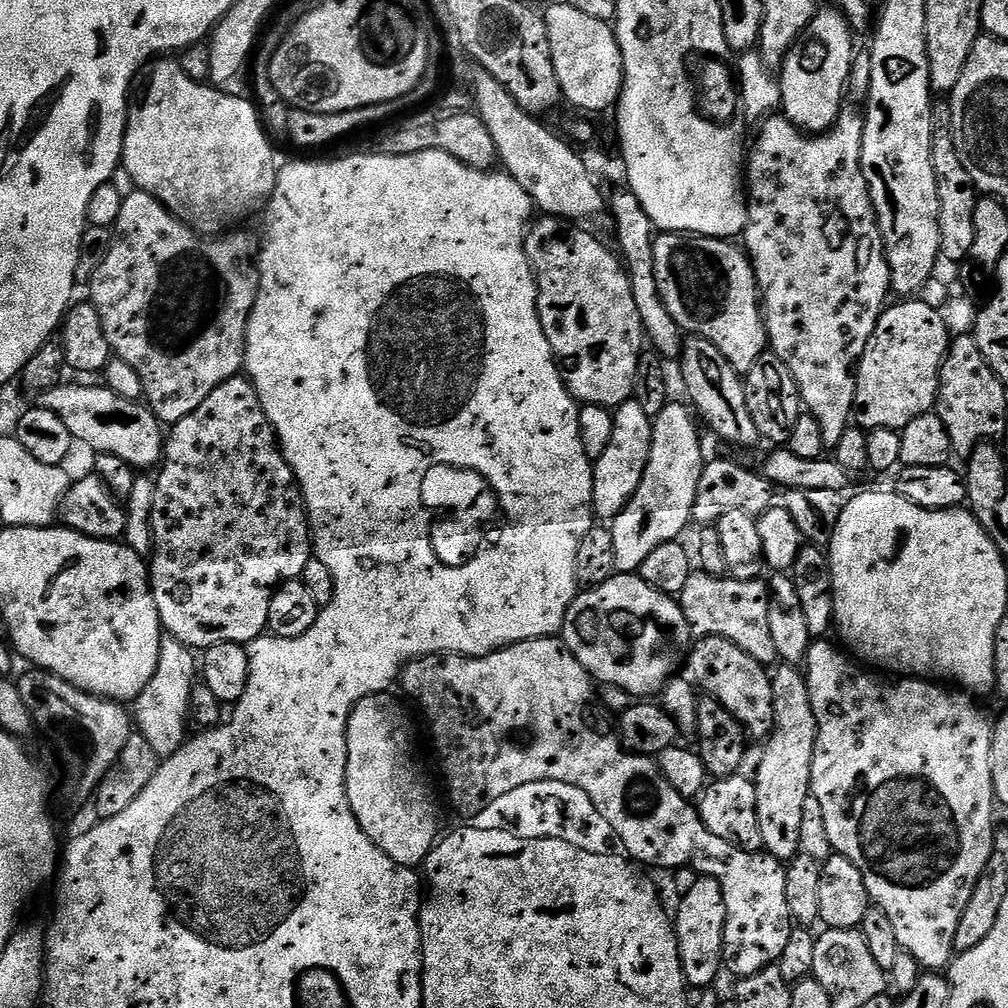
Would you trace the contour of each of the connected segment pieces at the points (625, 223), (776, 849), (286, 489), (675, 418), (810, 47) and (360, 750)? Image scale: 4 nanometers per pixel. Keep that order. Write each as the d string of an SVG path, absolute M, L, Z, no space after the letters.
M627 191L624 192L616 192L613 196L610 196L610 224L611 227L616 227L617 245L615 244L615 247L618 249L627 271L628 281L634 294L634 306L638 306L638 318L642 318L647 343L665 361L675 361L680 355L686 336L682 329L676 325L674 318L670 318L670 310L666 310L666 306L658 294L652 254L654 229L646 210L642 210L642 202L638 202L636 196L629 194Z
M781 663L775 671L771 673L774 694L773 730L772 735L763 741L765 753L762 755L762 766L758 767L758 772L754 775L754 783L758 794L758 830L762 830L763 851L781 862L791 862L794 857L801 855L802 806L806 798L812 795L812 763L818 738L818 718L814 718L808 678L803 671L795 664L786 663Z
M239 375L222 382L222 386L215 388L210 398L206 398L206 402L198 406L198 410L186 414L186 418L171 425L166 436L163 464L159 472L160 477L155 477L154 480L156 489L152 503L152 555L148 564L148 582L152 586L154 606L158 606L161 629L171 639L182 642L187 648L193 650L207 650L219 644L246 646L252 640L261 639L268 626L273 592L288 580L300 579L302 570L306 570L306 562L313 559L314 549L308 522L308 509L304 506L304 495L300 492L300 483L297 482L286 458L280 452L276 432L262 410L262 402L258 402L258 394L254 390L252 381Z
M670 402L653 419L650 456L642 474L642 482L634 498L630 498L627 506L610 524L614 534L617 573L639 573L642 562L646 562L653 550L658 550L658 546L671 540L679 541L684 527L689 527L694 510L694 494L698 494L698 478L702 478L706 455L700 449L697 421L693 413L685 408Z
M817 11L804 32L797 38L792 49L784 56L784 63L778 72L780 81L780 108L783 115L795 128L805 134L819 134L828 131L840 117L844 100L844 87L848 84L848 75L852 72L852 32L848 29L845 13Z
M388 692L362 698L362 702L352 707L346 746L346 790L354 818L358 818L362 830L394 862L419 869L438 843L440 816L431 790L420 777L420 764L412 757L412 728L403 706Z

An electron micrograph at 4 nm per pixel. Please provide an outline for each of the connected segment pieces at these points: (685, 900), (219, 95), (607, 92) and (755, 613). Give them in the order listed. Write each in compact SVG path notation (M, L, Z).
M699 878L690 894L679 897L680 909L674 912L676 941L680 943L680 964L684 968L684 978L689 985L702 989L711 989L716 983L716 975L722 972L724 959L724 923L726 922L726 906L720 884L714 878Z
M164 56L151 61L148 66L151 71L148 78L140 89L137 87L132 94L132 99L128 109L127 128L124 131L124 154L122 157L123 171L128 171L128 176L133 180L135 187L142 192L148 192L155 200L159 200L168 211L176 215L177 218L184 221L190 228L195 228L197 232L205 237L211 238L235 229L251 212L259 213L272 199L272 191L276 185L276 174L278 163L276 156L272 153L274 147L273 141L267 132L263 129L263 123L259 117L259 111L251 99L244 99L240 96L226 94L223 89L214 87L207 83L196 83L193 79L187 77L186 72L182 70L177 59L170 56Z
M567 2L550 5L548 12L543 13L543 17L550 38L550 54L554 70L558 74L563 99L569 100L574 107L581 108L584 112L604 112L608 107L609 111L619 101L620 88L624 84L624 63L613 25L606 20L590 18L590 14L574 10L574 6L570 6Z
M693 570L690 578L686 578L686 586L682 586L678 599L693 637L726 638L734 642L734 646L746 650L746 654L759 664L772 666L777 663L774 637L770 634L768 586L763 579L735 580L727 574L711 576L701 570Z

